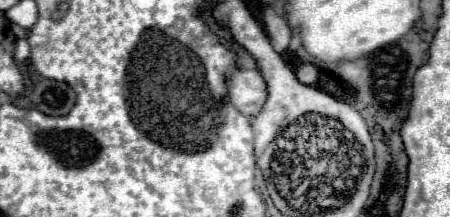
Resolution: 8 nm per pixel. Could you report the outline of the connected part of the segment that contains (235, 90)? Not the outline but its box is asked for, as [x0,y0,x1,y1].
[227,70,267,116]

